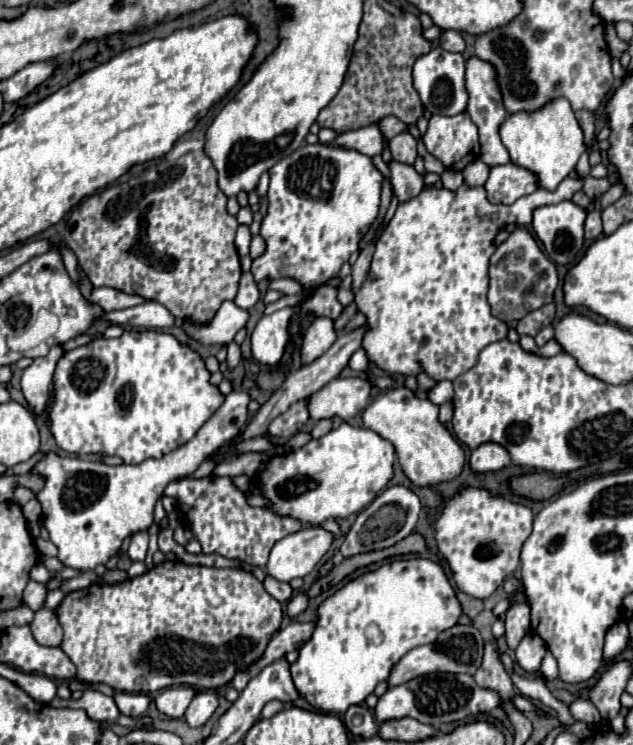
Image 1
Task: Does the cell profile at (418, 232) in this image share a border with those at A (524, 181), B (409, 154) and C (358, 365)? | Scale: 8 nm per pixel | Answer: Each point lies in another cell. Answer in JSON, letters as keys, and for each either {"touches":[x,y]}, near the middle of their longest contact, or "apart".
{"A":{"touches":[503,203]},"B":"apart","C":{"touches":[367,354]}}

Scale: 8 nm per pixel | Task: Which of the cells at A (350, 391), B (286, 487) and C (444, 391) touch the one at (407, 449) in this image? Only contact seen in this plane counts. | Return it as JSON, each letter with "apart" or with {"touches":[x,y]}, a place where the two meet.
{"A":{"touches":[366,402]},"B":{"touches":[383,438]},"C":{"touches":[431,400]}}

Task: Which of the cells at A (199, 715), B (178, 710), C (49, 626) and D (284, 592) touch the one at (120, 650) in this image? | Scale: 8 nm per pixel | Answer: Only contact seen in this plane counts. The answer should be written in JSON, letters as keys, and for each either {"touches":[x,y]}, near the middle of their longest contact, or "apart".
{"A":{"touches":[207,690]},"B":{"touches":[180,685]},"C":{"touches":[61,627]},"D":{"touches":[270,594]}}

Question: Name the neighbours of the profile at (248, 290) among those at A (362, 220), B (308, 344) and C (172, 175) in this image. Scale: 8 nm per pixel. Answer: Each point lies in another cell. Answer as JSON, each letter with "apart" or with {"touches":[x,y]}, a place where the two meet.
{"A":{"touches":[253,276]},"B":"apart","C":{"touches":[238,286]}}

